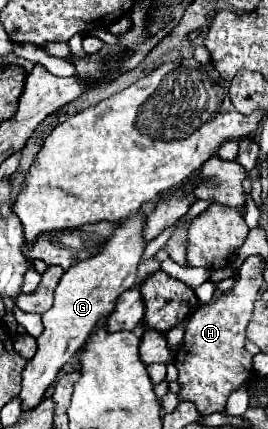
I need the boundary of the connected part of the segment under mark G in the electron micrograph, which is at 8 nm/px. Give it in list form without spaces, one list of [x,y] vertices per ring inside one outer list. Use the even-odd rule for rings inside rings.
[[[133,215],[121,221],[121,225],[109,237],[99,255],[79,261],[61,277],[55,289],[53,307],[43,313],[45,331],[37,337],[37,353],[25,365],[23,371],[23,383],[19,393],[23,399],[23,409],[33,409],[41,401],[45,389],[55,381],[57,373],[71,359],[71,355],[79,347],[83,347],[83,343],[99,325],[99,321],[103,321],[113,311],[117,297],[135,285],[137,265],[141,261],[141,253],[145,247],[145,241],[141,239],[143,225],[145,217],[141,215]]]

